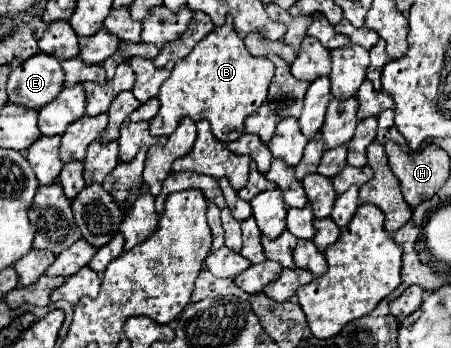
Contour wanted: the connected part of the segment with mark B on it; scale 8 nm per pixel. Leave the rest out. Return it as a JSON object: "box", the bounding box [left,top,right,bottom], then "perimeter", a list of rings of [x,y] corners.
{"box":[149,18,275,142],"perimeter":[[[227,18],[225,24],[207,34],[187,58],[175,64],[171,76],[161,86],[161,108],[157,118],[149,122],[149,132],[153,136],[169,136],[175,132],[179,120],[189,116],[193,122],[207,120],[215,138],[221,142],[233,142],[245,132],[245,118],[265,102],[273,72],[275,66],[271,60],[255,58],[247,52],[243,40],[233,30],[231,18]]]}

